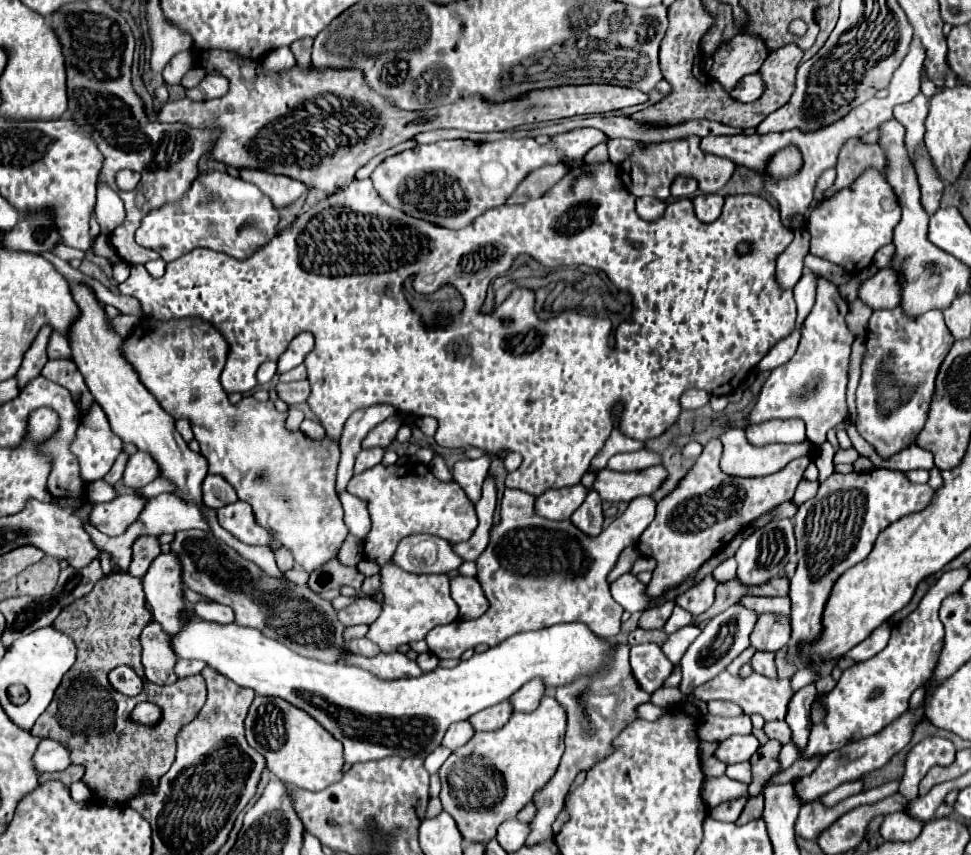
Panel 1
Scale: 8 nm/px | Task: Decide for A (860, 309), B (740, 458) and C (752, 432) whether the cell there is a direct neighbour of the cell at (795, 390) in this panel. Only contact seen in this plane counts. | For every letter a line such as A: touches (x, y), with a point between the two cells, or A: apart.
A: touches (845, 322)
B: touches (811, 442)
C: touches (784, 418)

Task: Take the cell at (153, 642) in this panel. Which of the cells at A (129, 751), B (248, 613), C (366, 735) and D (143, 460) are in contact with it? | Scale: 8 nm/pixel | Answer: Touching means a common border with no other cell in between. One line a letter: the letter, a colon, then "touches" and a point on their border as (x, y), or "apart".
A: touches (141, 662)
B: apart
C: touches (172, 648)
D: apart

